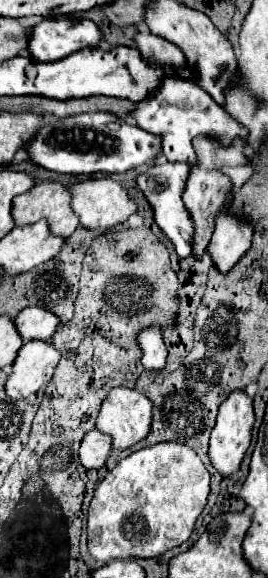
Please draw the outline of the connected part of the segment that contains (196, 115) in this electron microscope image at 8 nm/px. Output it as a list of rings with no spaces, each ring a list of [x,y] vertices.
[[[165,78],[161,80],[161,88],[149,100],[141,100],[141,104],[133,104],[131,118],[135,124],[151,134],[163,136],[163,154],[169,162],[187,162],[193,164],[195,150],[191,146],[191,140],[199,134],[209,134],[215,138],[221,138],[225,144],[229,144],[235,136],[245,138],[247,130],[237,124],[225,110],[219,106],[203,88],[199,88],[193,80],[177,80],[177,78]]]

